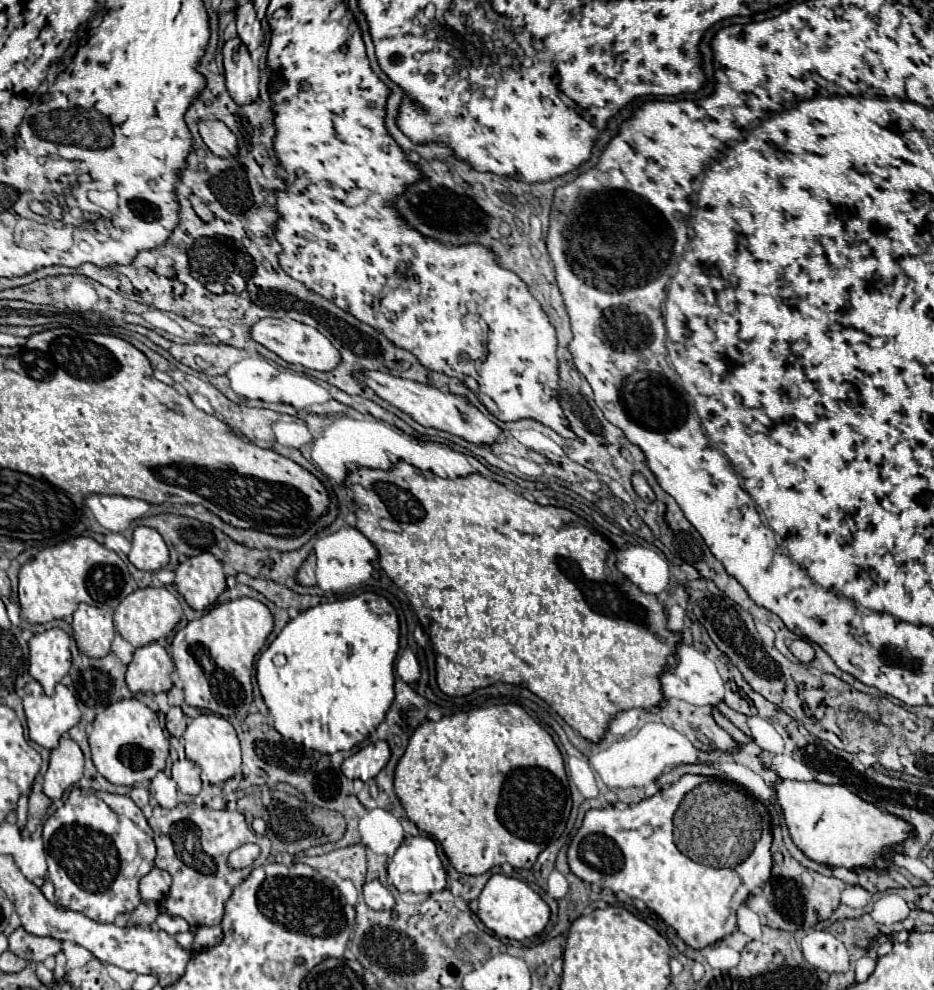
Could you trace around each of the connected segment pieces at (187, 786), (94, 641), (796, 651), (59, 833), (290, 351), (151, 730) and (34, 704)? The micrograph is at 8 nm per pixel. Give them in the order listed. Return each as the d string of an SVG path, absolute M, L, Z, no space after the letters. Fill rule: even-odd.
M188 758L176 760L172 766L172 778L178 784L178 790L182 794L198 794L200 792L200 766L194 764Z
M80 604L72 620L74 640L82 654L90 658L104 658L116 636L112 614L104 608Z
M792 640L792 644L788 648L802 664L810 664L814 660L814 648L806 640Z
M74 788L64 806L46 820L44 850L48 874L56 888L56 904L60 908L82 912L96 922L114 922L118 914L132 912L142 902L138 892L138 880L154 868L156 858L154 832L130 796L118 796L108 792L88 794L80 788Z
M264 318L254 326L252 338L294 366L304 366L308 370L320 370L320 372L332 372L340 364L340 352L332 346L332 342L324 334L320 334L316 328L296 322L296 320Z
M118 700L94 718L94 730L88 735L96 770L112 784L134 786L150 782L164 770L170 742L158 722L158 716L140 700Z
M36 680L28 682L26 688L24 688L24 692L26 692L24 694L24 712L26 712L30 740L36 742L36 744L40 744L40 746L44 746L44 748L48 748L48 750L56 748L60 736L80 722L80 710L76 706L74 694L66 686L58 684L56 686L56 694L50 698L50 696L44 694L42 686Z

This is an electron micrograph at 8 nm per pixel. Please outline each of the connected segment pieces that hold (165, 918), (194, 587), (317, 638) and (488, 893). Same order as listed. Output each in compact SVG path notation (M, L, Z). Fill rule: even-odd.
M160 914L156 918L156 926L160 930L168 932L170 936L174 936L178 932L188 932L190 930L190 926L188 926L188 922L184 918L176 918L176 916L168 916L168 914Z
M204 552L186 558L176 570L176 590L184 596L194 610L206 610L216 604L218 596L226 590L226 574L222 562Z
M364 592L364 594L358 594L358 596L350 596L350 598L342 598L342 600L336 600L336 602L320 604L316 608L300 612L298 618L290 620L284 626L284 630L276 636L276 640L260 654L258 666L256 666L256 680L258 680L258 686L260 686L262 698L268 706L268 710L270 710L270 716L274 718L274 728L284 738L288 738L296 744L302 744L306 748L324 752L324 754L334 754L334 752L340 752L340 750L354 748L356 744L360 744L364 738L368 738L378 728L378 724L384 720L384 716L386 716L386 712L388 712L388 708L394 700L394 660L396 660L396 654L398 654L398 616L396 616L392 604L384 596L378 596L374 592ZM276 654L286 656L284 666L274 666L272 658Z
M494 874L478 898L478 918L500 938L524 940L540 934L550 920L550 906L528 884L518 878Z

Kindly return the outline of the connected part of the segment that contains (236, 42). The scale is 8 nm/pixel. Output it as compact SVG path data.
M234 38L224 44L222 54L226 68L226 86L232 100L238 106L256 102L260 96L260 72L252 62L246 46L240 42L240 38Z

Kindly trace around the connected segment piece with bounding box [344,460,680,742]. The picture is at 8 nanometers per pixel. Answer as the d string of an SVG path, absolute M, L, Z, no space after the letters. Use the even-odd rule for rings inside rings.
M398 460L390 470L372 470L372 468L358 468L350 472L344 484L354 492L356 510L356 528L376 546L378 562L384 574L408 596L410 604L414 606L418 620L424 632L430 636L434 652L436 652L436 680L444 694L448 696L464 696L476 688L490 686L494 682L508 682L508 684L522 684L538 698L548 702L558 716L562 716L580 736L590 742L600 742L608 722L620 710L628 708L650 708L662 700L660 680L658 676L666 668L666 658L676 652L680 636L672 634L666 626L666 612L664 606L656 600L656 596L648 596L640 592L634 584L628 584L620 572L616 572L616 558L610 542L600 536L588 522L572 514L564 508L554 506L540 506L536 502L526 500L524 496L508 490L504 484L486 480L480 474L456 476L456 478L440 478L430 470L418 470L412 464Z

